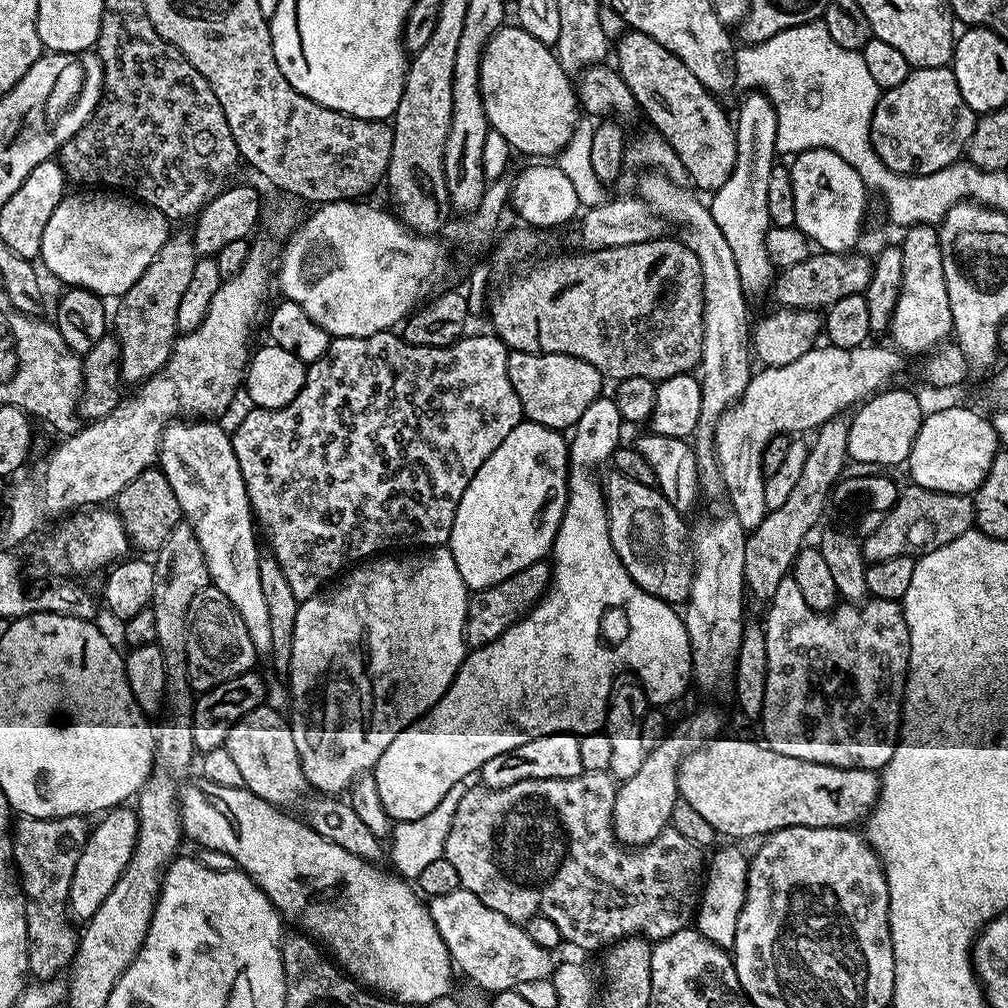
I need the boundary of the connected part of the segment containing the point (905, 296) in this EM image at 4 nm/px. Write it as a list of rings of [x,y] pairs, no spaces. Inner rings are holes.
[[[914,224],[903,236],[902,290],[894,306],[890,337],[893,340],[891,343],[901,353],[909,352],[916,356],[919,352],[931,353],[953,335],[952,315],[950,298],[946,294],[946,274],[942,266],[939,231],[930,224]]]

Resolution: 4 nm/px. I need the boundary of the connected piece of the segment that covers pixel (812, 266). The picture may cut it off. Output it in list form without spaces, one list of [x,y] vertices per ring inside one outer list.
[[[820,250],[809,255],[807,260],[783,269],[774,280],[776,304],[781,308],[826,310],[834,302],[838,302],[838,298],[846,298],[850,294],[867,292],[874,271],[874,264],[869,257],[867,260],[864,256],[856,255],[837,254]]]

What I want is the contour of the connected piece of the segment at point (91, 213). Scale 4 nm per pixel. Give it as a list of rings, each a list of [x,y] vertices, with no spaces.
[[[76,190],[76,193],[65,195],[62,202],[58,202],[58,210],[54,210],[54,214],[50,214],[50,222],[46,222],[46,230],[42,234],[42,250],[39,259],[44,260],[44,264],[64,283],[64,286],[74,288],[85,288],[91,292],[95,292],[101,298],[119,298],[126,294],[126,290],[130,290],[130,286],[134,286],[134,282],[138,282],[138,278],[142,278],[142,274],[146,270],[146,266],[150,266],[150,262],[154,262],[154,258],[158,254],[158,250],[162,250],[164,243],[168,241],[170,235],[170,221],[168,217],[163,216],[157,208],[151,208],[149,204],[142,200],[137,200],[128,194],[121,194],[116,190]]]

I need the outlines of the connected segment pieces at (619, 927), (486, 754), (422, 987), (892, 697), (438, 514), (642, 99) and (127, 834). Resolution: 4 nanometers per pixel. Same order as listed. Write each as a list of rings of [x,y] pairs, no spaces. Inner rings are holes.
[[[584,772],[574,778],[542,778],[541,780],[527,780],[514,782],[514,786],[505,788],[485,788],[483,786],[469,787],[462,797],[458,808],[450,823],[449,833],[446,834],[443,859],[454,865],[454,870],[460,879],[460,887],[465,888],[474,898],[481,900],[490,910],[498,910],[502,918],[510,918],[515,924],[523,925],[538,916],[550,918],[554,926],[558,926],[561,941],[573,944],[576,948],[585,948],[588,952],[599,953],[619,940],[625,938],[643,937],[649,942],[665,940],[670,934],[678,934],[678,930],[689,927],[693,923],[696,910],[700,907],[702,891],[702,877],[706,872],[705,853],[694,842],[682,838],[678,830],[671,826],[664,829],[654,842],[639,846],[625,846],[616,839],[616,829],[612,827],[612,811],[617,785],[608,772]]]
[[[601,398],[595,400],[586,408],[586,414],[582,414],[582,418],[578,418],[575,428],[570,432],[570,471],[568,473],[568,501],[566,502],[566,510],[564,517],[560,523],[560,529],[556,535],[556,541],[552,543],[552,551],[550,553],[550,567],[552,570],[552,579],[550,587],[544,593],[541,600],[535,604],[528,612],[528,615],[523,616],[518,623],[510,626],[505,632],[500,635],[494,642],[490,642],[481,648],[473,648],[465,655],[464,663],[456,672],[456,677],[453,678],[451,686],[444,692],[443,698],[429,708],[419,720],[403,728],[394,738],[394,742],[390,742],[390,746],[386,746],[386,750],[380,752],[380,757],[374,769],[374,775],[378,782],[378,798],[382,798],[382,806],[386,810],[386,814],[392,817],[393,821],[412,820],[422,818],[423,815],[429,814],[430,810],[434,810],[438,806],[438,802],[445,797],[450,786],[460,781],[467,781],[468,775],[479,773],[480,768],[486,762],[490,762],[490,758],[498,758],[498,754],[506,754],[510,750],[514,750],[518,746],[522,746],[526,742],[530,742],[539,736],[549,736],[555,732],[575,732],[583,734],[586,732],[599,732],[605,727],[605,701],[600,701],[592,691],[596,688],[596,679],[599,676],[612,676],[615,672],[620,672],[624,667],[628,668],[656,668],[656,700],[660,704],[672,704],[688,686],[693,683],[692,662],[691,662],[691,644],[690,638],[687,636],[687,628],[684,625],[683,615],[673,605],[668,604],[665,600],[660,600],[654,594],[642,591],[636,583],[630,578],[630,574],[626,570],[626,566],[622,566],[622,562],[618,558],[618,554],[613,550],[610,542],[610,530],[608,529],[608,515],[606,514],[606,506],[604,505],[604,489],[601,481],[596,480],[596,476],[592,473],[592,467],[595,464],[607,465],[611,461],[612,456],[616,453],[616,449],[621,447],[620,428],[622,429],[622,421],[618,414],[618,406],[615,399]]]
[[[188,784],[179,789],[180,824],[185,837],[201,844],[201,849],[228,855],[233,865],[251,876],[254,883],[268,895],[287,923],[289,920],[297,924],[301,933],[315,938],[329,953],[333,952],[331,955],[335,963],[352,980],[373,993],[395,1000],[400,1006],[427,1006],[453,991],[452,955],[448,953],[442,934],[438,934],[434,918],[428,913],[428,904],[407,879],[391,871],[379,872],[375,863],[350,854],[350,850],[342,850],[342,846],[334,846],[334,842],[322,838],[322,834],[318,834],[303,819],[295,820],[292,814],[285,814],[276,805],[258,798],[243,786],[227,788],[208,784],[203,787]]]
[[[789,574],[786,578],[782,578],[782,582],[778,582],[778,590],[774,590],[770,607],[772,609],[768,612],[768,624],[763,625],[766,634],[768,673],[766,674],[766,702],[764,703],[762,723],[764,723],[765,736],[763,739],[766,741],[767,747],[773,748],[778,754],[786,754],[799,760],[816,760],[820,764],[829,764],[835,768],[883,770],[894,754],[900,735],[904,682],[908,675],[908,659],[910,658],[910,634],[901,605],[894,600],[868,598],[861,604],[856,602],[841,603],[831,614],[815,612],[810,610],[810,606],[806,606],[806,598],[802,598],[802,593],[798,590],[798,582],[794,582],[794,578]]]
[[[392,330],[379,332],[378,334],[370,334],[362,338],[337,336],[329,343],[326,354],[322,354],[322,358],[318,358],[314,363],[307,365],[302,390],[289,404],[281,408],[253,407],[251,409],[252,412],[246,413],[245,416],[241,418],[240,425],[237,426],[236,432],[233,431],[231,433],[234,454],[238,458],[238,470],[242,470],[242,482],[246,482],[246,494],[250,498],[252,515],[258,525],[259,531],[263,533],[263,535],[264,532],[268,535],[268,544],[272,547],[269,548],[271,555],[275,556],[278,566],[282,566],[282,574],[286,574],[286,582],[290,582],[290,590],[294,590],[294,598],[296,600],[309,600],[311,596],[315,596],[317,592],[321,591],[321,589],[329,583],[327,580],[330,579],[331,576],[338,575],[340,571],[343,573],[353,562],[363,562],[375,557],[377,554],[384,554],[389,550],[399,549],[396,548],[399,544],[408,544],[404,546],[447,545],[450,534],[452,533],[452,527],[454,526],[454,514],[458,510],[458,502],[462,502],[462,494],[466,494],[466,486],[470,486],[470,482],[474,478],[474,474],[478,474],[482,462],[486,462],[486,458],[490,458],[490,454],[494,454],[494,450],[498,450],[498,446],[502,446],[502,442],[506,442],[506,434],[510,434],[510,430],[514,430],[514,426],[521,424],[522,417],[524,416],[522,406],[518,402],[518,394],[514,394],[514,386],[510,386],[510,374],[508,373],[508,354],[510,349],[501,342],[499,336],[495,334],[487,335],[488,336],[471,336],[471,334],[468,334],[457,340],[455,344],[451,344],[445,348],[414,346],[410,342],[406,342],[403,335],[397,334]]]
[[[625,31],[624,35],[615,41],[614,64],[626,86],[630,86],[630,94],[634,94],[634,98],[640,104],[641,113],[646,120],[648,116],[649,122],[656,127],[653,129],[664,137],[674,154],[678,154],[687,179],[692,179],[701,188],[701,193],[715,193],[716,189],[724,185],[726,178],[730,178],[736,165],[736,129],[730,116],[724,113],[723,106],[716,101],[719,99],[713,93],[707,92],[702,82],[698,82],[698,78],[694,78],[694,74],[686,70],[686,62],[670,54],[670,50],[662,46],[662,42],[654,42],[654,38],[641,32]]]
[[[131,807],[109,808],[97,820],[100,821],[91,829],[84,852],[78,858],[78,866],[74,866],[74,878],[70,878],[68,915],[73,921],[87,922],[98,914],[98,906],[106,902],[110,890],[114,890],[114,882],[122,878],[122,870],[126,870],[138,842],[138,818]]]

